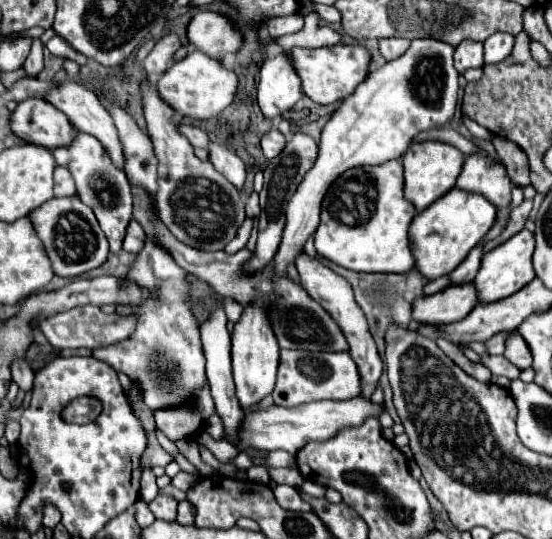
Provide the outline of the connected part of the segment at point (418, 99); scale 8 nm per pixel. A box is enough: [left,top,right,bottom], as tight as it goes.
[273,38,457,276]

